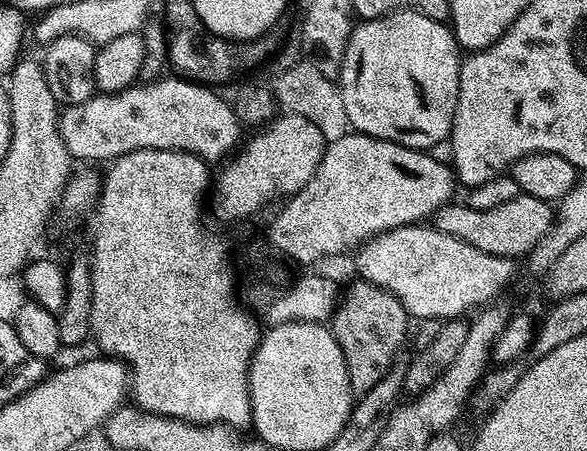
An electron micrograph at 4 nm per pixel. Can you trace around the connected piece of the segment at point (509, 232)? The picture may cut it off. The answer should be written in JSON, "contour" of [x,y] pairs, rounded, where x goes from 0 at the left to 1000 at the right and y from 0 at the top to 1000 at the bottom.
{"contour":[[[886,430],[877,443],[864,443],[864,452],[850,452],[850,461],[802,461],[797,452],[767,452],[751,459],[741,477],[746,510],[775,523],[775,532],[789,532],[789,541],[802,541],[816,550],[816,559],[830,559],[836,568],[857,568],[876,576],[899,565],[928,517],[942,503],[945,466],[940,455],[911,435]]]}

